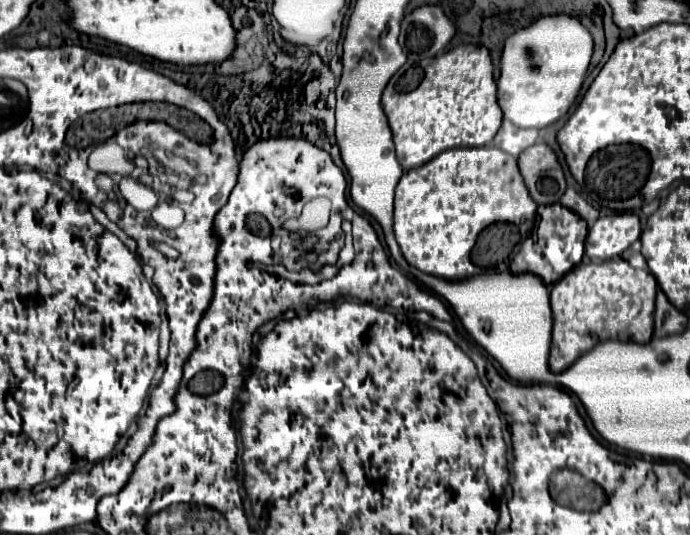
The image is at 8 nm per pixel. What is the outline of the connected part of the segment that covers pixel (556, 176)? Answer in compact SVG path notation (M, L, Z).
M535 144L519 156L519 170L537 204L555 204L563 196L565 176L557 154L547 144Z

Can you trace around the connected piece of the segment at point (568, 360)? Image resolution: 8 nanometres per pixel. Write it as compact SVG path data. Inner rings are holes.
M607 260L601 264L579 264L569 270L551 288L551 308L553 308L553 342L549 368L553 372L567 370L579 356L589 352L595 344L605 340L621 342L649 342L653 336L653 312L655 312L655 292L657 280L649 270L637 270L629 266L627 260Z

